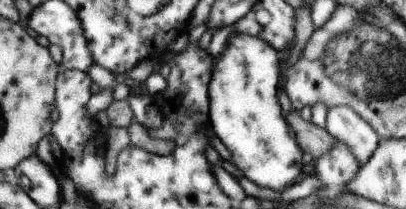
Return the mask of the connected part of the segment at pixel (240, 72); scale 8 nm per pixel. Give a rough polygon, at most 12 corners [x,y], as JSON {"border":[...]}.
{"border":[[232,33],[211,129],[237,170],[282,192],[303,152],[277,104],[277,50]]}

